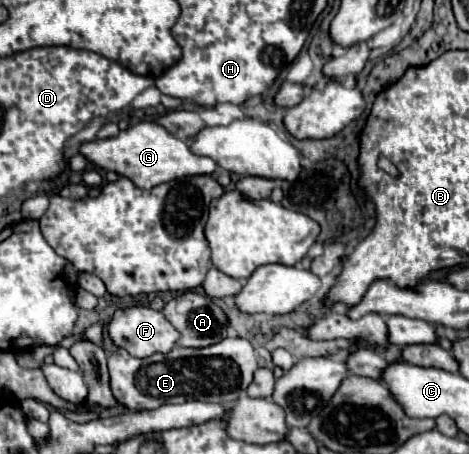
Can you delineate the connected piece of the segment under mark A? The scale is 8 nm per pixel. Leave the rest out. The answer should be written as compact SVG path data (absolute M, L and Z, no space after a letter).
M183 292L169 300L163 316L181 332L177 346L209 346L227 338L227 318L223 310L207 296Z

